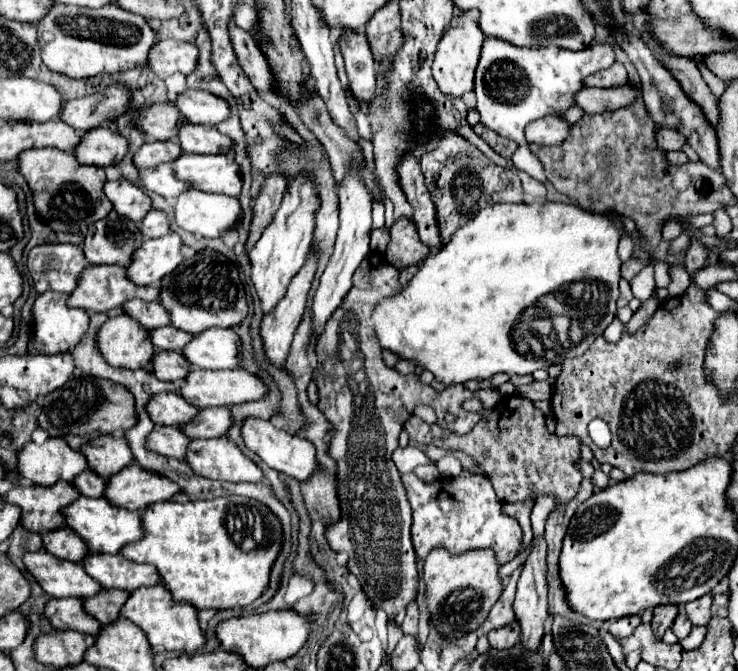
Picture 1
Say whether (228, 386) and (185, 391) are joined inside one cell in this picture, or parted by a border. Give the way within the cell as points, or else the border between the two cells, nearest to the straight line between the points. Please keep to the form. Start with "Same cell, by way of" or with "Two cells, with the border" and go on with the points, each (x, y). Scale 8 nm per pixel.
Same cell, by way of (207, 387)

